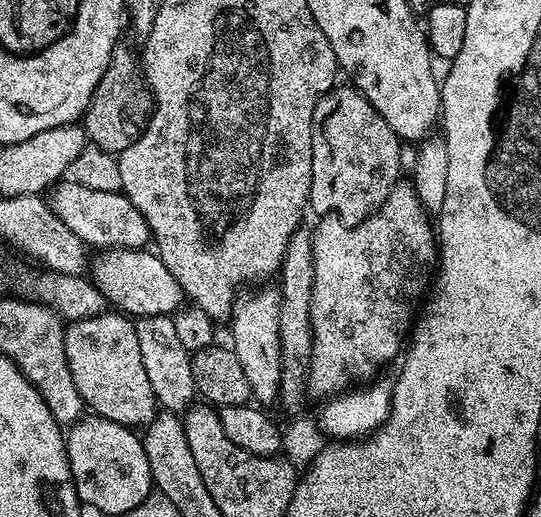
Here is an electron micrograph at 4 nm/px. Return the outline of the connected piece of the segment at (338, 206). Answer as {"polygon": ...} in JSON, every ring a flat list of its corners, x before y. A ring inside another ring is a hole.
{"polygon":[[336,85,331,92,323,95,315,102,313,109,313,169,311,170,310,210,316,211,316,216,337,215,345,223,352,225,366,219,396,183,399,175,399,146,401,140,389,129,385,117,369,105,367,98,350,85]]}

